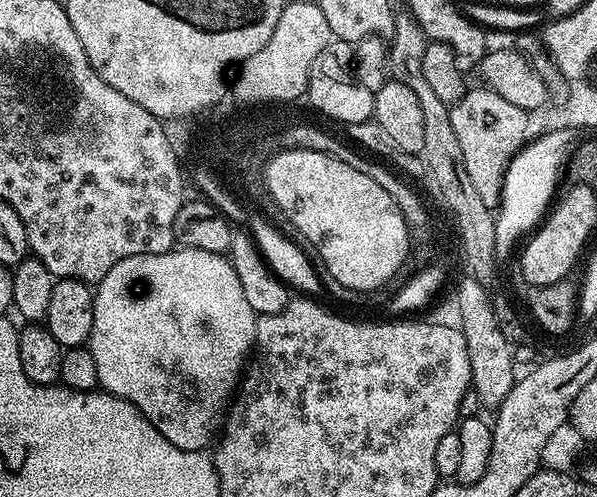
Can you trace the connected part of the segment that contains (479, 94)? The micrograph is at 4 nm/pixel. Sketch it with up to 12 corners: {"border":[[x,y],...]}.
{"border":[[487,86],[469,87],[449,116],[470,183],[486,206],[530,116]]}

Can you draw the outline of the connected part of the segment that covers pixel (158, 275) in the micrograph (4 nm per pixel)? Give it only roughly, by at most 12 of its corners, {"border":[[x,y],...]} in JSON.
{"border":[[227,255],[95,285],[99,387],[187,452],[221,435],[257,315]]}

